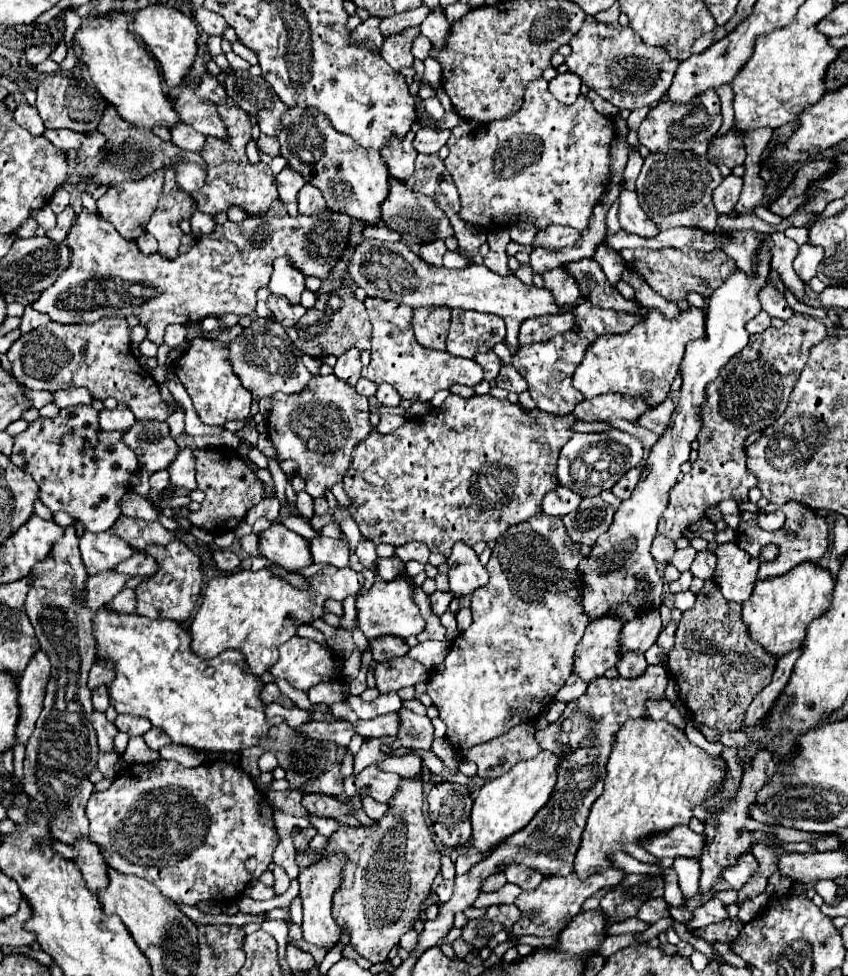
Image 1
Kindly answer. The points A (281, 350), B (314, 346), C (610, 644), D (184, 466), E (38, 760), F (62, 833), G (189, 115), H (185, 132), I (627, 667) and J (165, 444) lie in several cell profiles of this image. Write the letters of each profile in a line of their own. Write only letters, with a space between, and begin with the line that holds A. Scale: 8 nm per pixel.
A
B
C
D
E F
G
H
I
J

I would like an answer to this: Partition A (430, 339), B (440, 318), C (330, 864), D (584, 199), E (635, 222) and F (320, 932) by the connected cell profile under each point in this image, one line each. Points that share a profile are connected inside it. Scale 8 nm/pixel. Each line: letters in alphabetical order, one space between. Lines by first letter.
A B
C F
D
E

